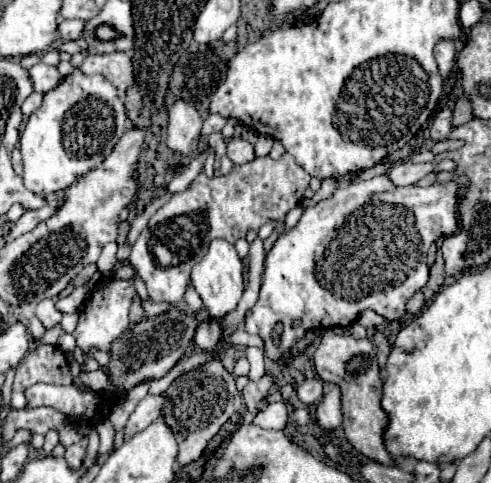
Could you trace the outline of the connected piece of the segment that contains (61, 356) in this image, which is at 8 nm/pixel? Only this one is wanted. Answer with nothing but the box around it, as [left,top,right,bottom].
[14,344,72,392]

